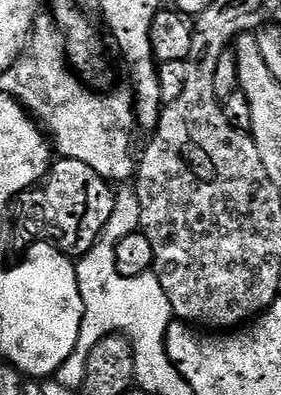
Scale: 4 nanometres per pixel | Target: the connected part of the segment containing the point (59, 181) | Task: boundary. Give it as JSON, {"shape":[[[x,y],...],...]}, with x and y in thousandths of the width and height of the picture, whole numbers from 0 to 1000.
{"shape":[[[210,400],[185,408],[164,451],[64,504],[60,549],[75,567],[89,567],[89,587],[103,587],[103,597],[153,603],[242,653],[281,658],[324,638],[331,618],[345,618],[367,595],[388,547],[402,547],[409,496],[399,463],[345,446],[317,415],[288,415],[288,405],[256,400]]]}

